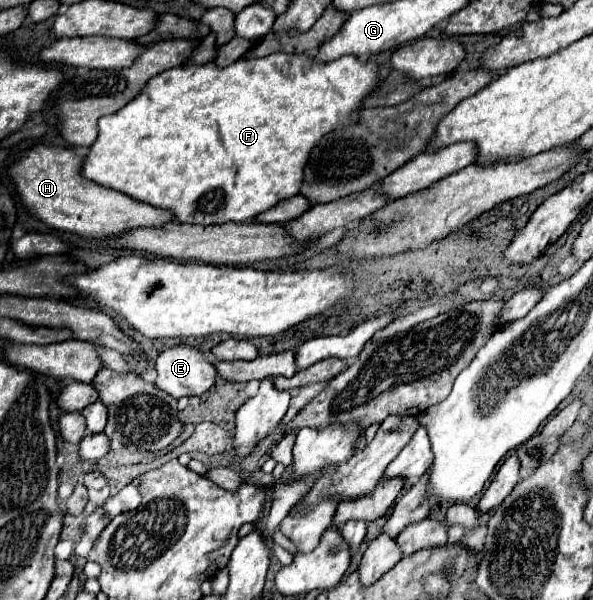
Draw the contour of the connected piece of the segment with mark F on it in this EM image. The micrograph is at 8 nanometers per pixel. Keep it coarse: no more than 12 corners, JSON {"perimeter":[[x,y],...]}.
{"perimeter":[[372,62],[170,68],[82,176],[176,222],[292,198]]}

